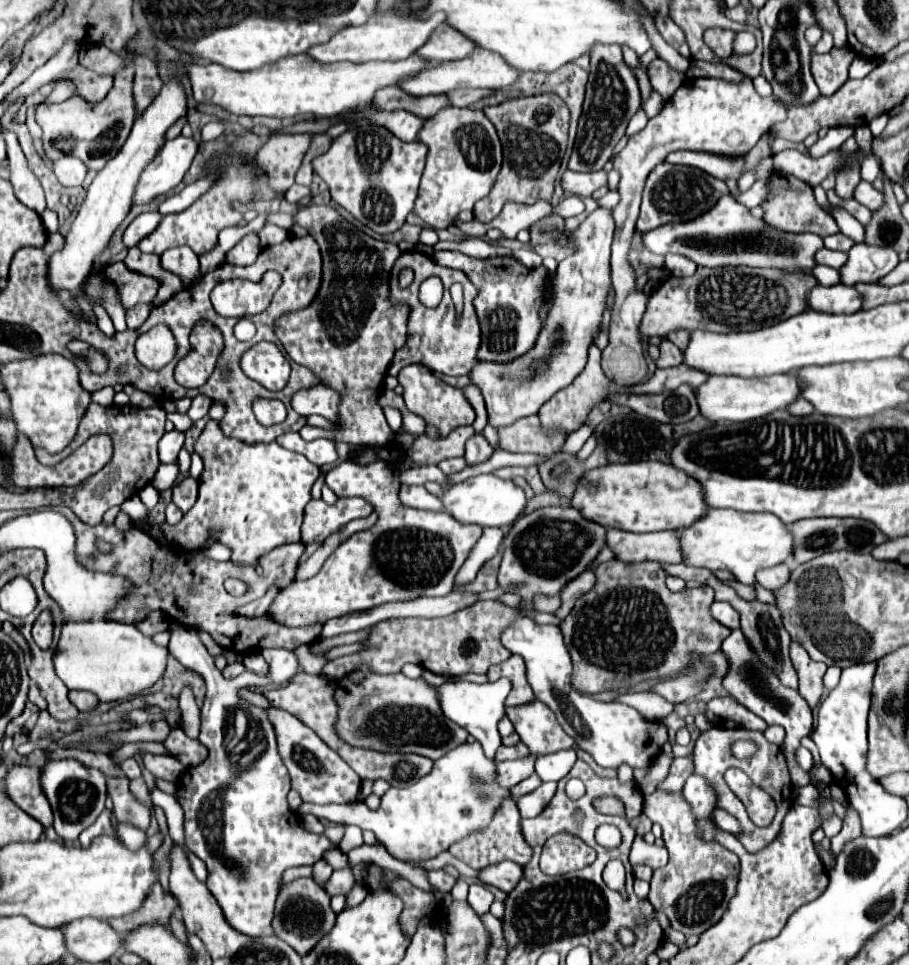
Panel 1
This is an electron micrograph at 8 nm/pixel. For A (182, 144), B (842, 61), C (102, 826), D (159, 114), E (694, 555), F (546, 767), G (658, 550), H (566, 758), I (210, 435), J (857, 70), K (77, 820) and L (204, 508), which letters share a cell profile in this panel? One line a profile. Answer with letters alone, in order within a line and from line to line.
A
B
C
D
E
F H
G
I L
J
K

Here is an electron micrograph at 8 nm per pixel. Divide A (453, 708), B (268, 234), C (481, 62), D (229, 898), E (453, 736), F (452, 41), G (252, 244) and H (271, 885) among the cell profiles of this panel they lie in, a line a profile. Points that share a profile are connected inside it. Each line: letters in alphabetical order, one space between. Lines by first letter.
A
B
C
D H
E
F
G

